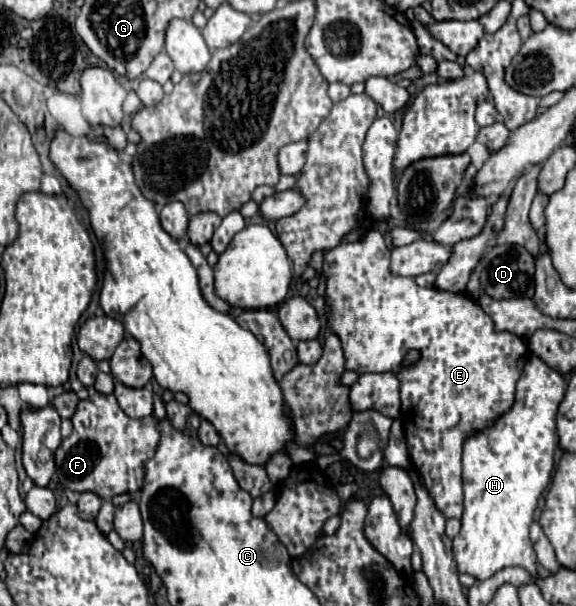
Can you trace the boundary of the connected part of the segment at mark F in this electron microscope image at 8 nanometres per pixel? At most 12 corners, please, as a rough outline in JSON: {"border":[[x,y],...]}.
{"border":[[91,387],[55,453],[63,487],[103,499],[143,487],[155,417]]}

